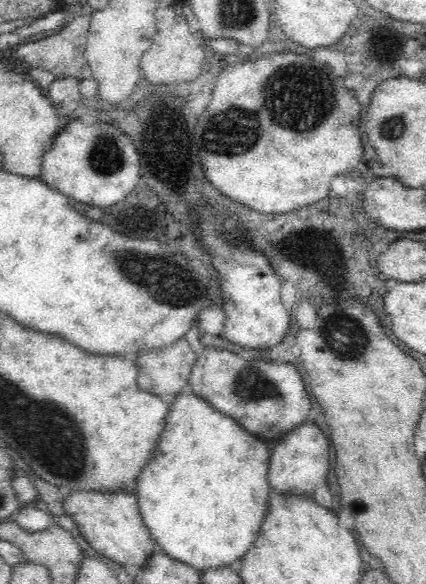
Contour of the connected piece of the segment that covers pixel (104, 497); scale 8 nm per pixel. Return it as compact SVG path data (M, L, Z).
M70 490L64 498L64 511L72 517L88 544L100 555L114 562L142 568L154 550L149 528L139 513L137 496L130 490L78 492Z

